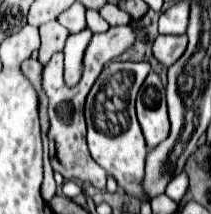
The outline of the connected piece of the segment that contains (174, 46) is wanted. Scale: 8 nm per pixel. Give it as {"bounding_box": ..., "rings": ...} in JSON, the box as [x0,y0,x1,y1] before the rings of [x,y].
{"bounding_box":[153,35,187,65],"rings":[[[159,35],[153,43],[153,55],[163,65],[173,65],[187,47],[187,35]]]}

